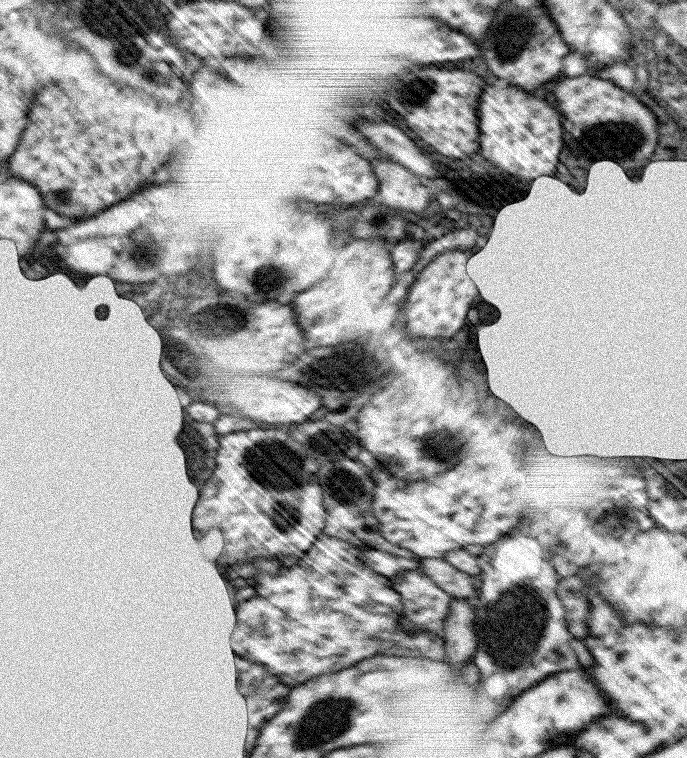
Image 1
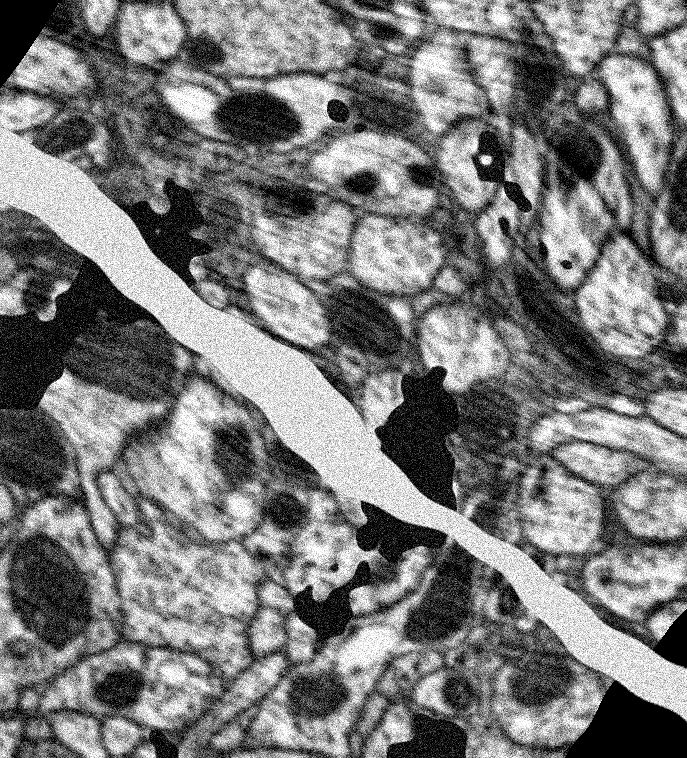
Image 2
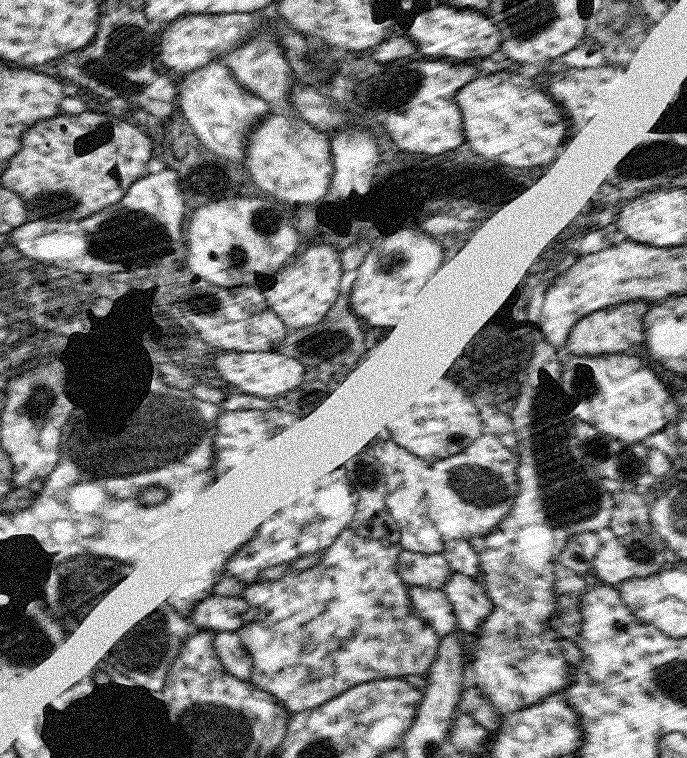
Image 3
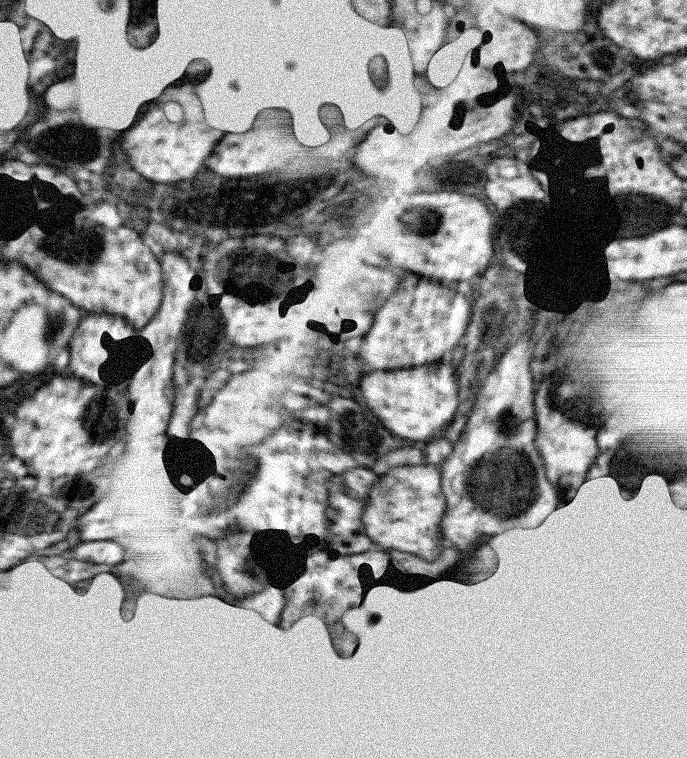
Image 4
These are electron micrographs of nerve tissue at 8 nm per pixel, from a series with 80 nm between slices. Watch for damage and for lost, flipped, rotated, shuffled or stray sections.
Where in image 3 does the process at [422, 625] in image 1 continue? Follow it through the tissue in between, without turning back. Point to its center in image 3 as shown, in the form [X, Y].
[434, 606]

